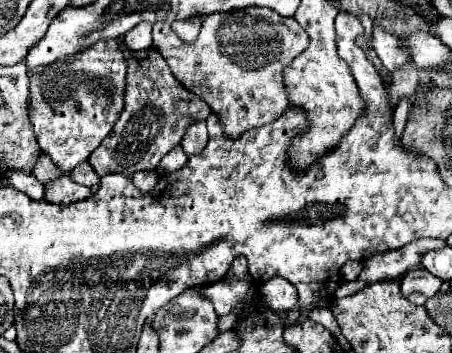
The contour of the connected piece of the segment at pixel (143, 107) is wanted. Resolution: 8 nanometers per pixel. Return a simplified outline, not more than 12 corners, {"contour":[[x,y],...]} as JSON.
{"contour":[[155,48],[127,62],[125,106],[89,156],[99,178],[155,170],[209,106]]}

